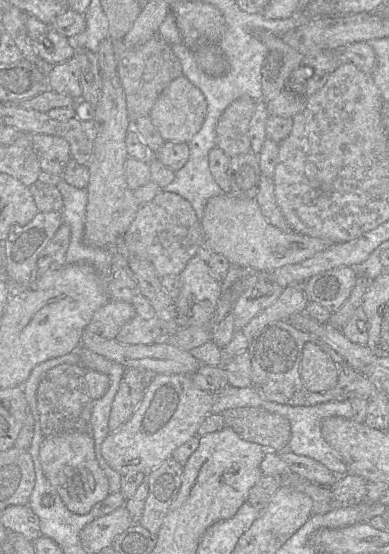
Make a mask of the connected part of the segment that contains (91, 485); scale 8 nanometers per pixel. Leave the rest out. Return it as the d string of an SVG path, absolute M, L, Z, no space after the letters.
M64 432L46 436L40 445L39 461L45 477L72 513L87 514L95 504L101 503L110 494L108 479L98 464L94 440L89 432Z

